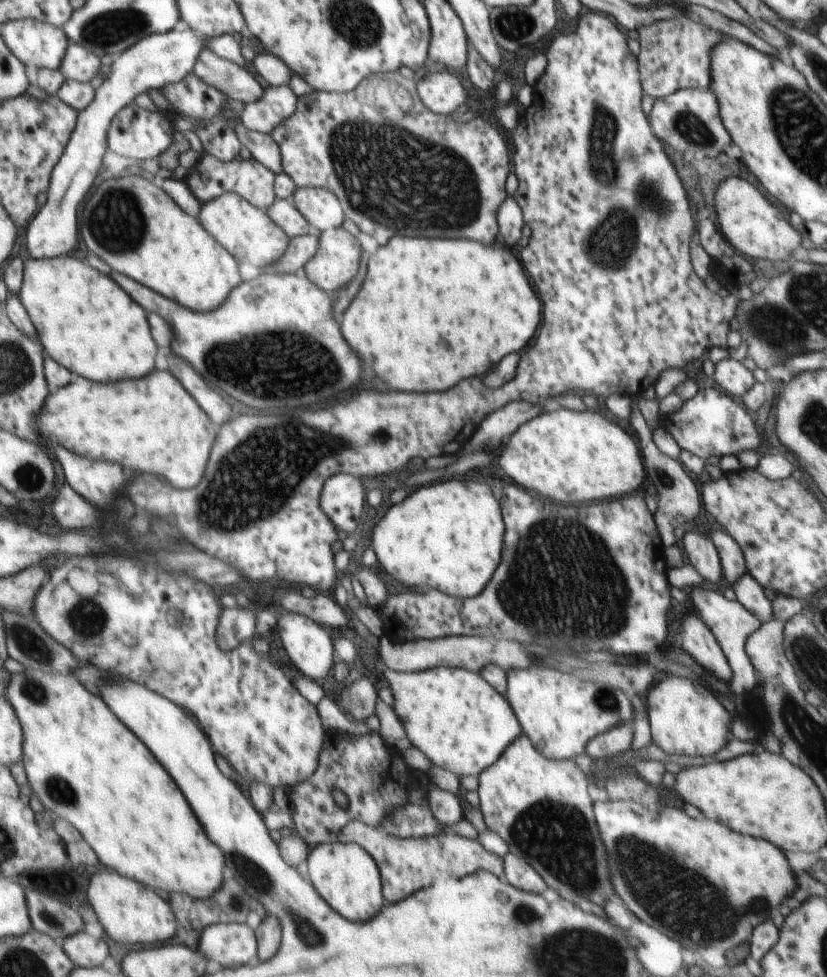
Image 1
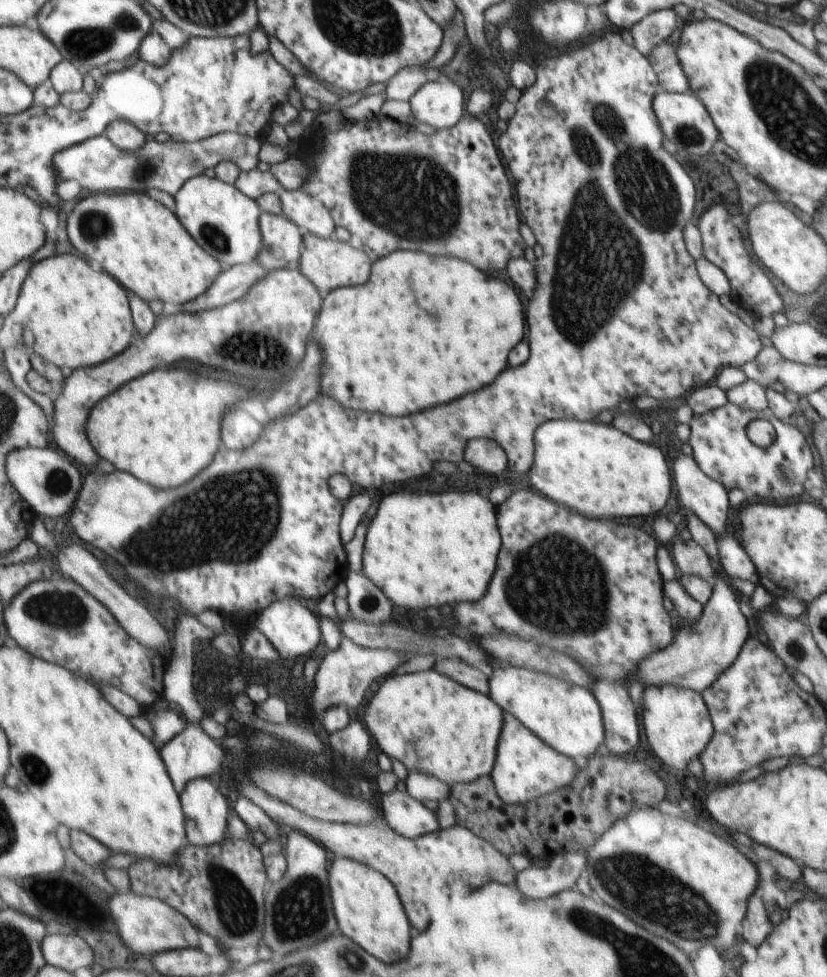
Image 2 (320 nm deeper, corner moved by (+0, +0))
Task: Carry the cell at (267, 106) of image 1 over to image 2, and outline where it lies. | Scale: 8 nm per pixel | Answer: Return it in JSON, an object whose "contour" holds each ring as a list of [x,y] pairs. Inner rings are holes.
{"contour":[[[225,132],[193,143],[172,140],[158,143],[153,139],[136,150],[122,151],[102,134],[57,152],[54,166],[60,173],[60,181],[76,180],[81,188],[90,190],[91,193],[104,191],[149,194],[151,190],[158,189],[174,196],[188,179],[202,175],[208,168],[215,168],[220,161],[233,162],[241,172],[256,169],[260,161],[261,144],[262,138],[253,139]]]}

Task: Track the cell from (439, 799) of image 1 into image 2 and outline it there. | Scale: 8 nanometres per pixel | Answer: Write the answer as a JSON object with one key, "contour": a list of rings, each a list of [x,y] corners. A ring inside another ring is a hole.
{"contour":[[[402,787],[383,794],[378,803],[388,826],[407,839],[440,830],[432,801],[419,801]]]}

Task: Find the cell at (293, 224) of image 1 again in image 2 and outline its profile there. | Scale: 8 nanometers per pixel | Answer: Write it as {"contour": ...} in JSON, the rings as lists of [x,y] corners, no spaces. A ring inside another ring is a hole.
{"contour":[[[263,211],[260,218],[262,246],[254,262],[266,271],[284,269],[290,262],[299,262],[304,236],[284,214],[276,216]]]}

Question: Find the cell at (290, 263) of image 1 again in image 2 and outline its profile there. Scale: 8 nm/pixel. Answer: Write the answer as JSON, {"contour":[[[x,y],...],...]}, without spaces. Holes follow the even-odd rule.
{"contour":[[[256,262],[227,268],[204,295],[184,304],[182,310],[180,308],[176,310],[192,314],[230,304],[241,299],[248,289],[266,273],[270,271],[266,271]]]}

